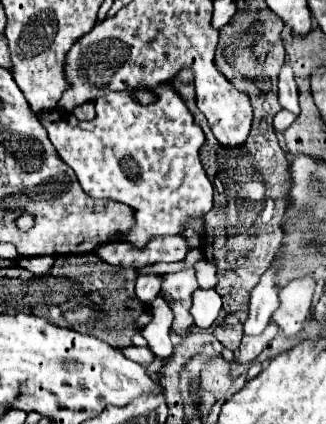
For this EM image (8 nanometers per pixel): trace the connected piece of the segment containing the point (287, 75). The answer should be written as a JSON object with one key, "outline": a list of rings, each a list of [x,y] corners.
{"outline":[[[284,63],[282,71],[280,71],[280,83],[278,83],[278,97],[280,97],[280,105],[284,109],[288,109],[290,113],[298,115],[300,107],[298,107],[298,89],[294,83],[294,73],[290,63]]]}

